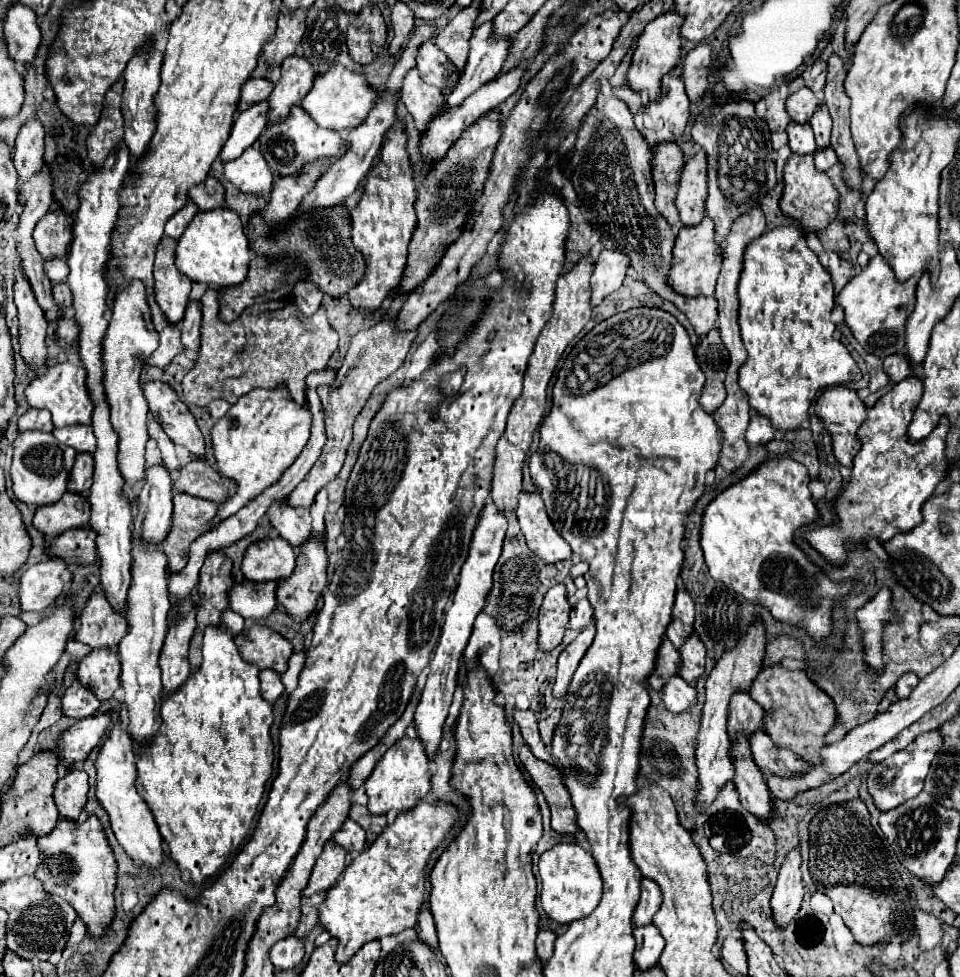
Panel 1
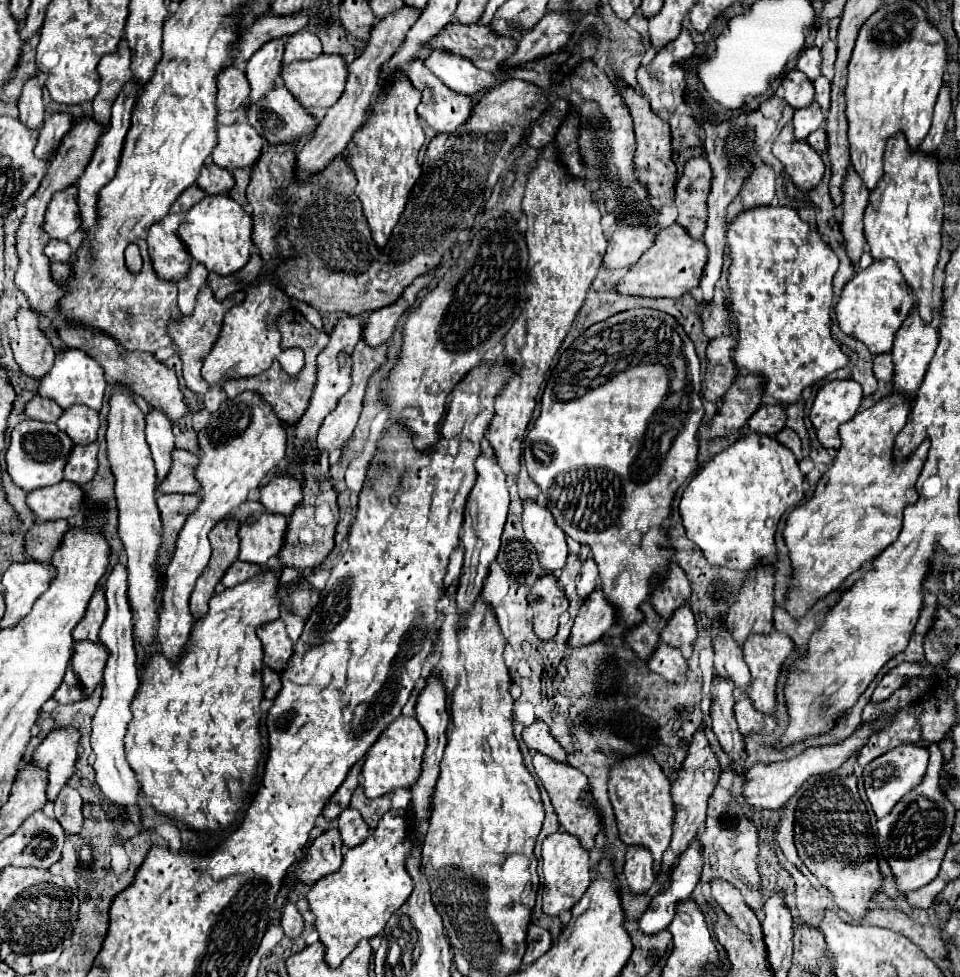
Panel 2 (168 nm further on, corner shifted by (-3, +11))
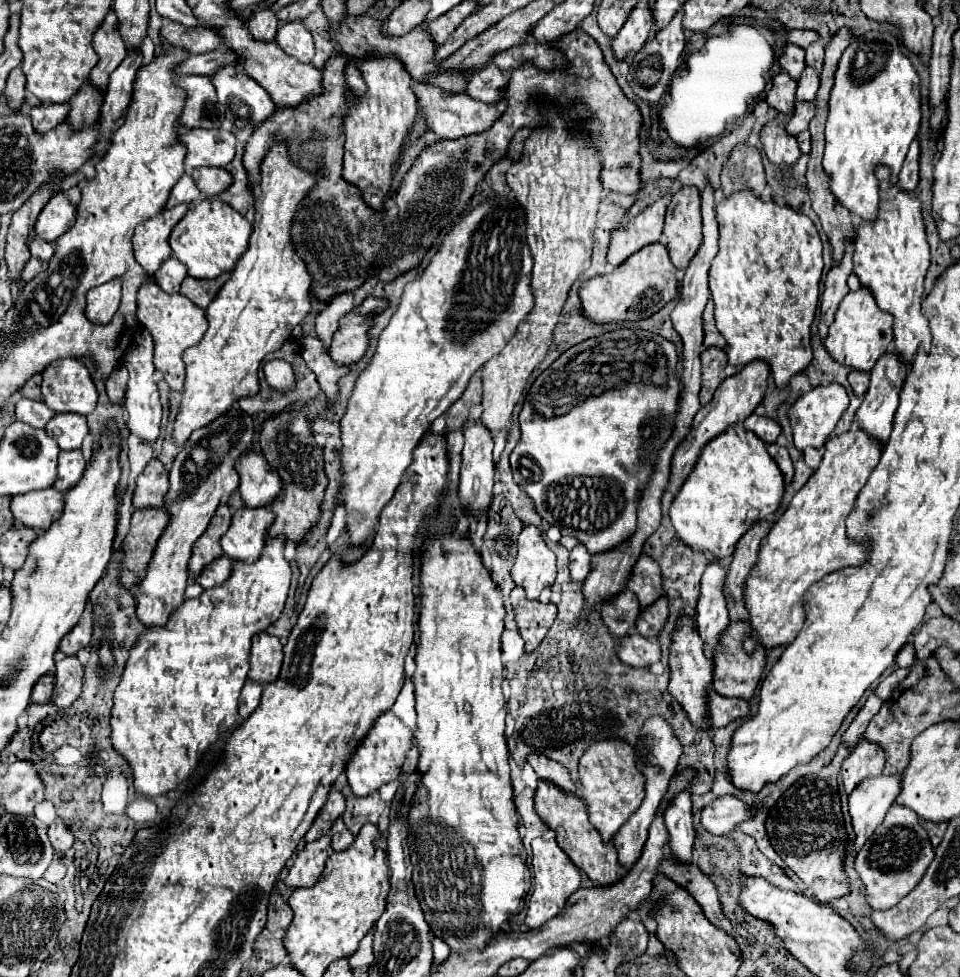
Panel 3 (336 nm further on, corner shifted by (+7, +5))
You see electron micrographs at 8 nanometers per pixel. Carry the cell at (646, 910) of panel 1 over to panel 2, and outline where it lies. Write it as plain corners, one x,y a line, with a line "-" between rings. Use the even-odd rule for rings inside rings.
628,848
626,850
626,862
624,862
624,880
634,896
646,894
654,886
654,860
650,852
644,852
644,848

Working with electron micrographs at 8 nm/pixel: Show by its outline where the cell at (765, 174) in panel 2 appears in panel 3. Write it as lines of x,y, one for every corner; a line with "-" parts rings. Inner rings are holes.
746,142
738,144
722,168
720,182
724,196
730,196
740,188
750,188
756,194
762,194
766,186
766,174
760,150

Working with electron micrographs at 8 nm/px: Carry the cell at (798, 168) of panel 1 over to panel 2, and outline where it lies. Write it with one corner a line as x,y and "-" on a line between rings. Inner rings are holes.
792,124
782,128
772,152
784,164
788,176
800,192
810,192
820,184
826,166
820,154
808,142
798,142
794,138

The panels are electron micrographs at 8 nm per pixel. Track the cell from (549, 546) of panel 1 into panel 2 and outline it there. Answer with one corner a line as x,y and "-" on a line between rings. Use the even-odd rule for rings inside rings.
524,500
522,524
526,538
538,552
542,568
548,572
562,570
568,558
566,534
556,524
550,510
540,506
536,500

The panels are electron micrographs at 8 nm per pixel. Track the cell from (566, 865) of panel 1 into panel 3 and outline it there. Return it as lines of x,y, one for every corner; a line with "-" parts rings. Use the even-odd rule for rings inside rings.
534,838
532,840
532,872
534,872
534,892
530,896
528,912
526,912
526,926
536,930
544,926
550,918
554,918
562,906
566,904
566,898
574,894
580,886
580,870
570,862
570,858
560,850
554,838

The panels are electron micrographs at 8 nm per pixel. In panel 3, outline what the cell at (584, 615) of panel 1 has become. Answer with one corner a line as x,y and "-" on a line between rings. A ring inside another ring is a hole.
578,544
570,550
570,574
574,580
584,580
590,572
590,554
584,544

